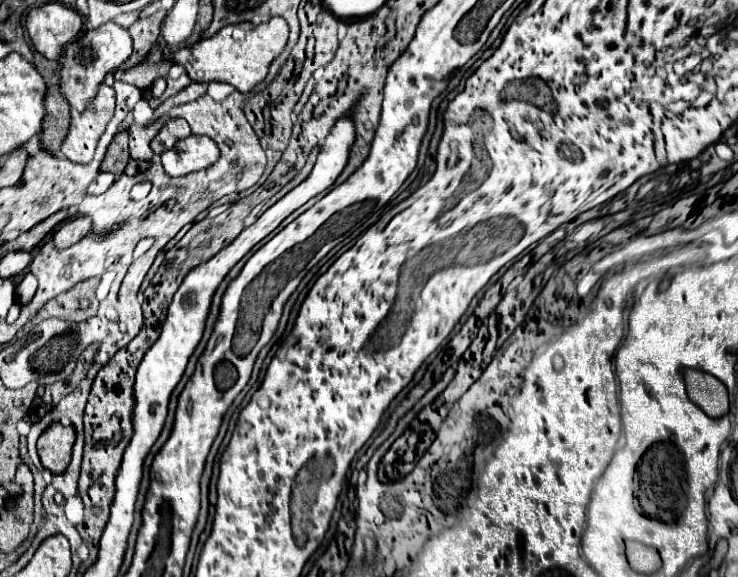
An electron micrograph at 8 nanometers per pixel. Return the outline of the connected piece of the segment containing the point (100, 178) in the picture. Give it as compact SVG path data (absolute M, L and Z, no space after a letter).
M100 172L100 174L96 176L96 180L90 184L88 192L90 192L90 194L104 194L104 192L114 184L114 180L116 180L114 174L104 174L104 172Z

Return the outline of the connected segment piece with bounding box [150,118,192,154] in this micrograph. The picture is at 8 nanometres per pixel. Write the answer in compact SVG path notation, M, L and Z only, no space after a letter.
M170 118L162 128L160 128L160 132L154 136L154 140L150 142L150 146L152 146L152 152L154 154L162 154L162 152L166 152L168 148L172 148L178 140L182 140L182 138L186 138L186 136L190 136L192 132L190 132L190 126L188 126L188 122L184 120L184 118Z

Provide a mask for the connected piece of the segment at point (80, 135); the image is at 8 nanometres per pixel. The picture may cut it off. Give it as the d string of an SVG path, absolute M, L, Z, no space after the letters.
M100 84L98 94L92 98L92 104L84 112L76 112L74 108L70 110L70 128L68 134L60 146L60 154L66 158L86 164L92 160L96 144L112 118L114 112L114 88Z

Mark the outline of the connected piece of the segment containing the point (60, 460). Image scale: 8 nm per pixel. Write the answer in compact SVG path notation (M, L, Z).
M52 424L38 438L38 454L44 464L54 474L62 474L70 464L72 446L76 440L76 430L72 426Z

